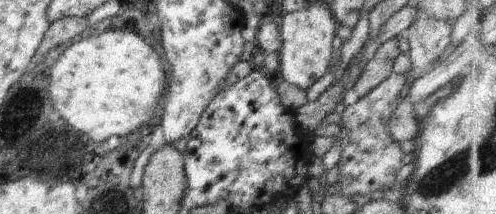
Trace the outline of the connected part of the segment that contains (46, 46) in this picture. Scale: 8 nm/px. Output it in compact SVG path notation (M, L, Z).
M66 17L51 22L49 29L45 32L45 35L41 40L37 54L45 57L51 48L59 47L59 45L69 43L69 41L73 41L75 37L79 37L79 35L81 35L81 33L83 33L83 31L88 27L86 21L87 17Z

